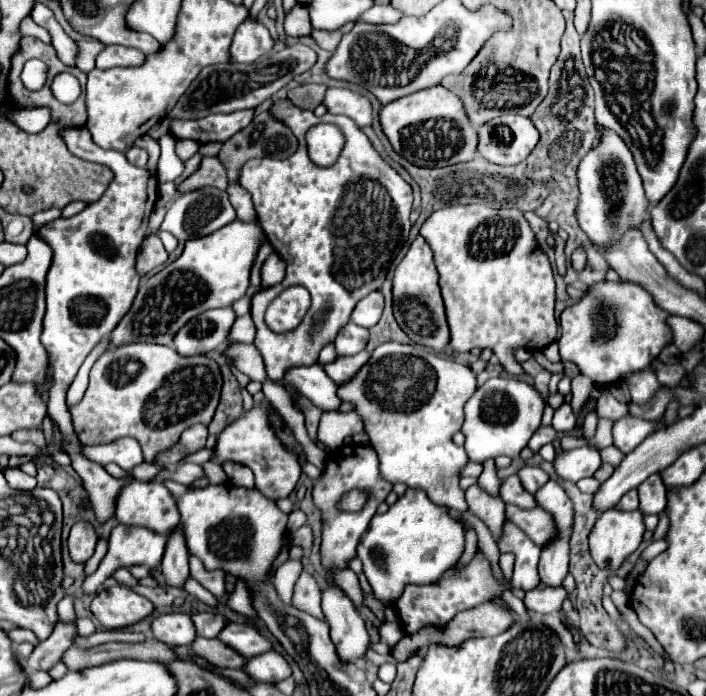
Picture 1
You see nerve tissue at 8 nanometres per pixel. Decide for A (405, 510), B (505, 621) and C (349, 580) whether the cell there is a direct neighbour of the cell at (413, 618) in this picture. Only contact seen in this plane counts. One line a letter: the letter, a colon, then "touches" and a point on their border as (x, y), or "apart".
A: touches (423, 584)
B: touches (450, 619)
C: apart

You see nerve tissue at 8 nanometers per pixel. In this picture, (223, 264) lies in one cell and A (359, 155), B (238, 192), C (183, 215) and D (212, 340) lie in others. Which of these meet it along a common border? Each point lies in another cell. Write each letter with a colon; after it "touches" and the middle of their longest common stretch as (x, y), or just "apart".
A: touches (261, 228)
B: touches (246, 222)
C: touches (213, 232)
D: touches (191, 319)

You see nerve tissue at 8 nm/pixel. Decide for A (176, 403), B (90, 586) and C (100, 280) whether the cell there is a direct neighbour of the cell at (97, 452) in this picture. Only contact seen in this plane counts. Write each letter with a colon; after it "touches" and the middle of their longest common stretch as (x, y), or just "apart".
A: touches (118, 439)
B: apart
C: touches (89, 459)

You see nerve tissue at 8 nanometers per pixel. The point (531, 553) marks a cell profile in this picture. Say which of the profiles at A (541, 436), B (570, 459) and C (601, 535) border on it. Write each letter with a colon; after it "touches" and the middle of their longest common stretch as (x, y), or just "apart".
A: apart
B: apart
C: apart

